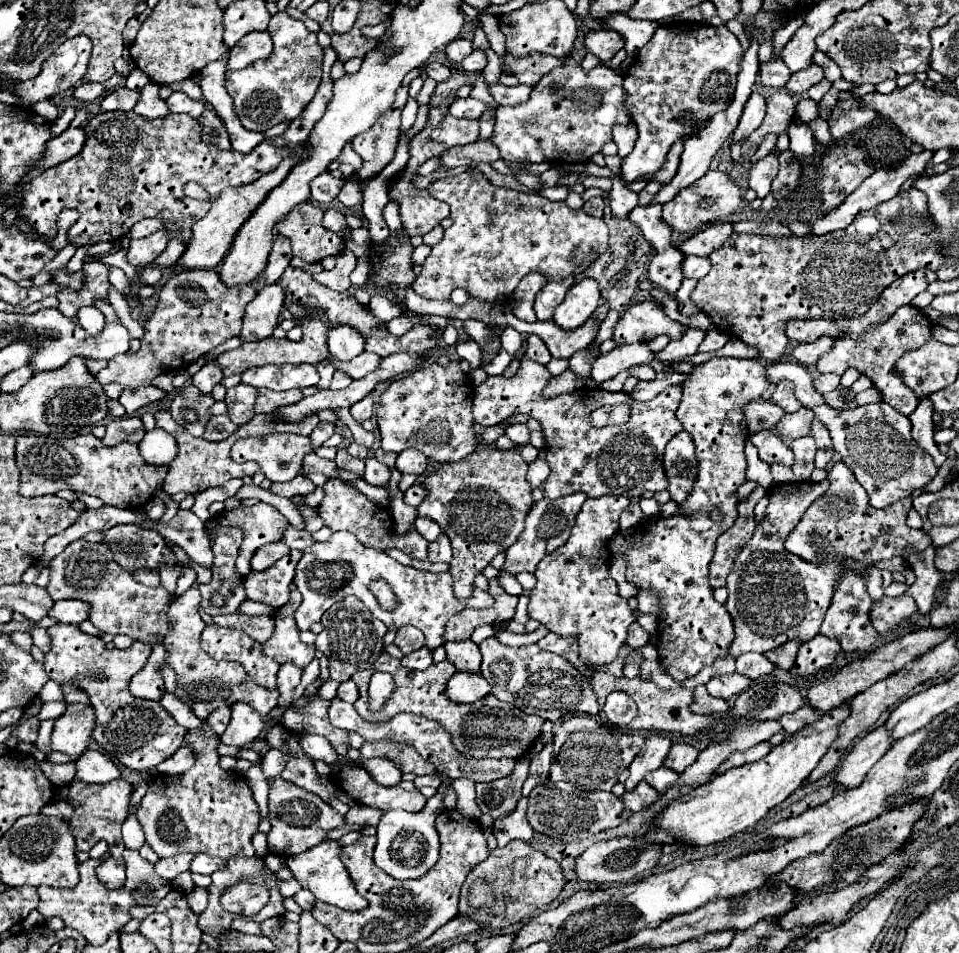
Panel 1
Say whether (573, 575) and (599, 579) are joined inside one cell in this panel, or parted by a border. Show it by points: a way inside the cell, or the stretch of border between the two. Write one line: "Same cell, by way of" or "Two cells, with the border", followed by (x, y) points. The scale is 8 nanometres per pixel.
Same cell, by way of (583, 565), (589, 578), (599, 575)

